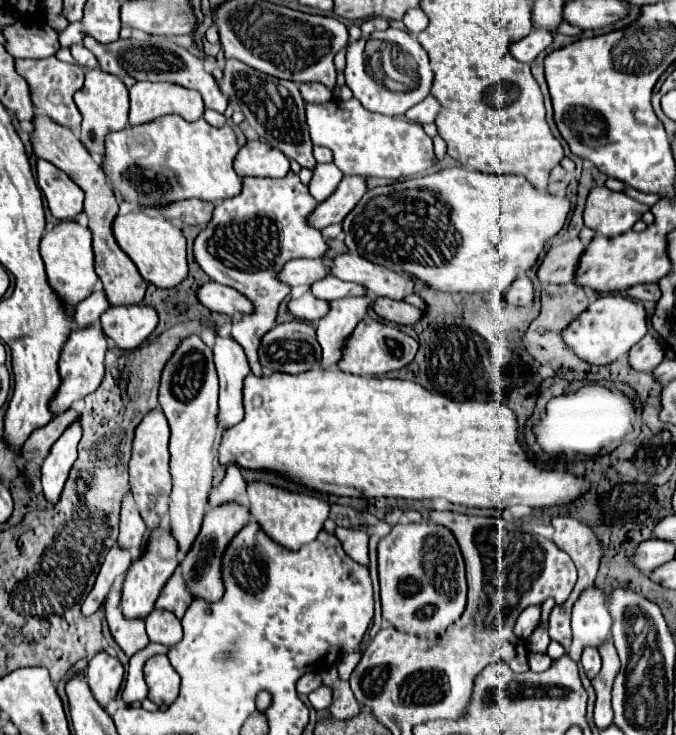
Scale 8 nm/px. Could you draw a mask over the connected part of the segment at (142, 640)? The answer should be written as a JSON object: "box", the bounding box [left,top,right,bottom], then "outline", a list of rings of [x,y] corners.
{"box":[105,578,147,656],"outline":[[[117,578],[113,584],[115,591],[110,591],[105,600],[105,619],[111,628],[115,642],[123,648],[127,656],[133,656],[137,650],[147,646],[147,632],[141,618],[123,616],[118,600],[121,598],[121,584],[123,584],[123,578]]]}

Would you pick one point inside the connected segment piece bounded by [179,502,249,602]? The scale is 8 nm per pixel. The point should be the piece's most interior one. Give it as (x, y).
(202, 569)

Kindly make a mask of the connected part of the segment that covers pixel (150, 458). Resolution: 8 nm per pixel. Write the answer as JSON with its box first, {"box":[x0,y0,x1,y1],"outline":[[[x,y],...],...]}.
{"box":[129,408,171,528],"outline":[[[153,408],[145,414],[145,418],[135,428],[135,438],[131,446],[131,460],[129,460],[129,482],[131,492],[139,504],[141,516],[147,528],[157,528],[161,518],[167,514],[169,508],[169,494],[171,494],[171,474],[169,474],[169,424],[163,416],[161,408]]]}

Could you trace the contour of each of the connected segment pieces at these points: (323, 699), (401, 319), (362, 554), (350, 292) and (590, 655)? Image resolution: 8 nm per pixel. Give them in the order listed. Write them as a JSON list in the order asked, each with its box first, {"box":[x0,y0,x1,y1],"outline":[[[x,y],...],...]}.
[{"box":[309,686,335,710],"outline":[[[325,686],[317,688],[315,692],[309,694],[309,702],[311,702],[311,706],[313,706],[315,710],[327,710],[327,708],[331,706],[333,692],[335,692],[333,688],[325,688]]]},{"box":[373,298,421,324],"outline":[[[377,298],[373,304],[373,310],[377,312],[379,318],[393,324],[413,324],[421,316],[419,308],[409,306],[405,302],[391,300],[391,298]]]},{"box":[335,528,369,564],"outline":[[[337,528],[335,530],[337,540],[343,544],[343,550],[361,564],[369,564],[369,556],[367,556],[367,540],[369,536],[365,534],[365,530],[347,530],[347,528]]]},{"box":[311,274,365,300],"outline":[[[327,274],[323,280],[317,280],[311,286],[311,294],[317,296],[319,300],[337,300],[337,298],[345,298],[345,296],[363,296],[365,288],[355,284],[355,282],[343,282],[331,274]]]},{"box":[581,648,601,680],"outline":[[[585,648],[583,656],[581,656],[581,664],[585,668],[587,678],[593,680],[599,674],[599,670],[601,670],[601,656],[599,656],[597,648]]]}]

